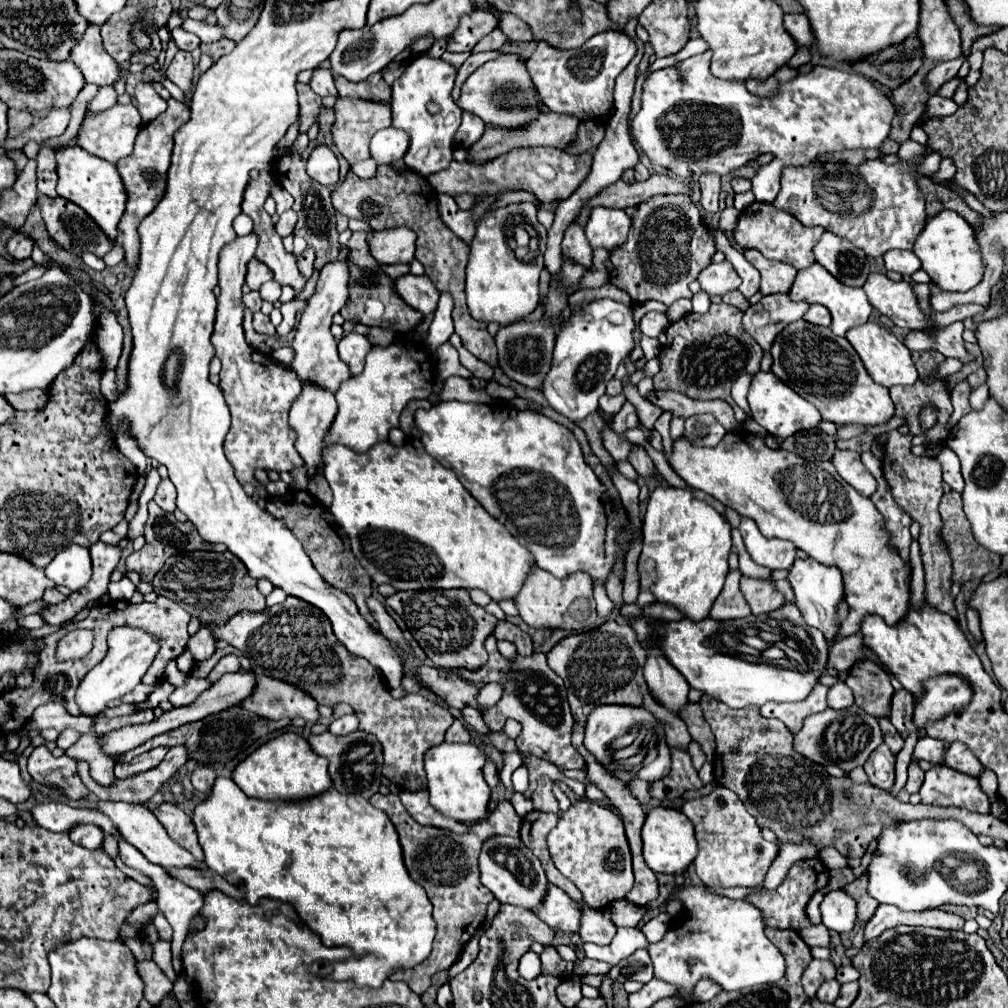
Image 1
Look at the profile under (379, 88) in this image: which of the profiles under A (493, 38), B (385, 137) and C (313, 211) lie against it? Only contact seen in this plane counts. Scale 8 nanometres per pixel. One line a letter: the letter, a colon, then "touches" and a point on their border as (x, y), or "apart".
A: apart
B: apart
C: apart

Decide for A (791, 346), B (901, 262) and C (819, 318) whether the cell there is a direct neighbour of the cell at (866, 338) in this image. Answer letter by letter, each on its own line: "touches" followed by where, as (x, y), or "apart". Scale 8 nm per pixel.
A: touches (864, 366)
B: apart
C: apart

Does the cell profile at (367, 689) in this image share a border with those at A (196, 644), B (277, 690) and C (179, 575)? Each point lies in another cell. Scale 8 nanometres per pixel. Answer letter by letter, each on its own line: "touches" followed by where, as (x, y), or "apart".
A: touches (210, 632)
B: touches (290, 683)
C: touches (226, 620)

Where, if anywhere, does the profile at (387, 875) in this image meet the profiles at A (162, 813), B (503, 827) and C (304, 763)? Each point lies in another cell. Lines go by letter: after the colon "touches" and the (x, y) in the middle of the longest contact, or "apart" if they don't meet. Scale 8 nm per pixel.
A: touches (197, 836)
B: touches (414, 881)
C: touches (275, 801)

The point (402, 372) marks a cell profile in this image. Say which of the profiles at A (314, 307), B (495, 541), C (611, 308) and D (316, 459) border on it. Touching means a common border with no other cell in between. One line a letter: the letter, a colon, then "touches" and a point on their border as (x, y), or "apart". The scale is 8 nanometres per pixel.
A: touches (341, 383)
B: touches (357, 451)
C: apart
D: touches (334, 417)

